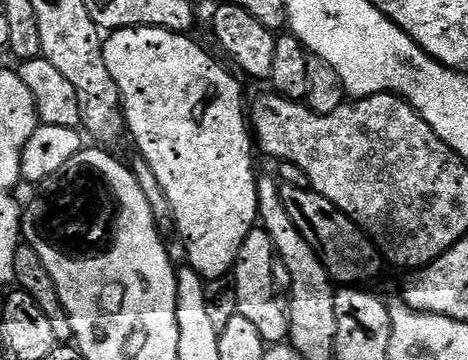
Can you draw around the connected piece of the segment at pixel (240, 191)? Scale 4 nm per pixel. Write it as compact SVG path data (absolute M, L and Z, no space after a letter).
M117 28L108 36L111 37L103 40L103 57L113 82L117 82L125 128L127 120L127 128L131 131L136 146L139 147L138 155L157 176L157 182L161 182L161 190L165 192L165 198L169 200L171 207L171 215L175 217L178 239L183 239L183 244L187 247L186 263L204 281L216 280L228 275L234 269L235 259L241 250L241 242L245 242L245 238L250 234L251 229L256 227L259 220L259 185L257 175L255 176L255 164L251 161L253 136L249 131L249 120L245 115L245 100L243 104L243 92L239 89L238 82L197 41L190 40L192 37L182 32L170 32L164 28Z

